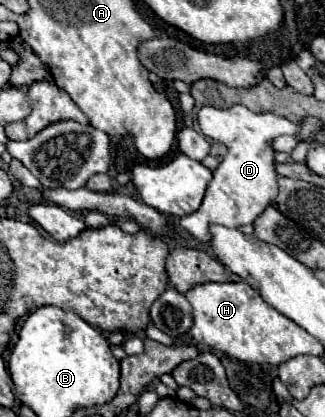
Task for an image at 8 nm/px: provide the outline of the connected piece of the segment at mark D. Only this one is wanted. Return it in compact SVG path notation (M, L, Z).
M210 105L202 107L198 111L198 127L206 137L212 137L228 147L228 155L216 167L212 181L208 183L200 209L180 219L180 225L196 241L208 243L212 223L240 229L242 225L254 223L254 219L272 203L278 193L272 139L280 135L296 135L298 127L274 113L252 113L244 105L232 105L228 109L216 109Z

